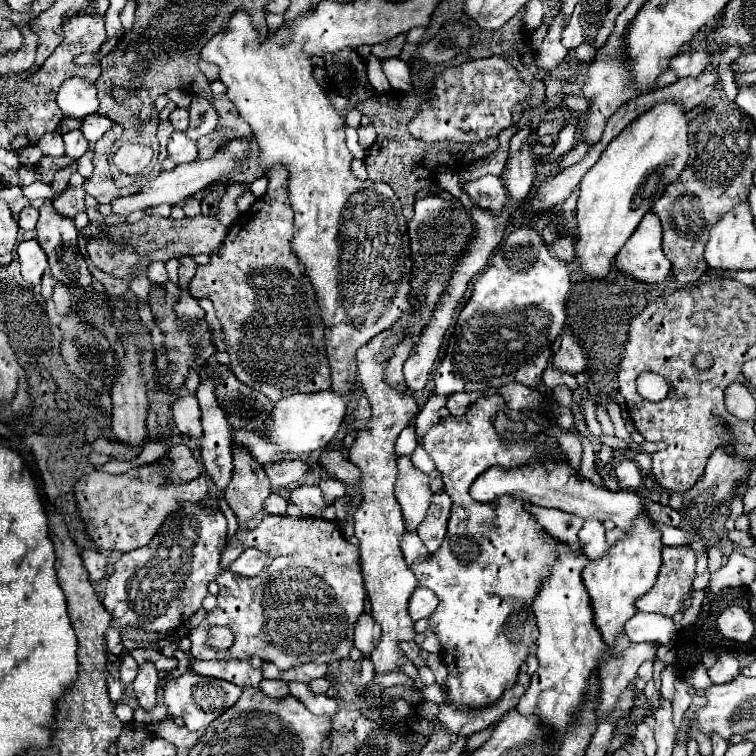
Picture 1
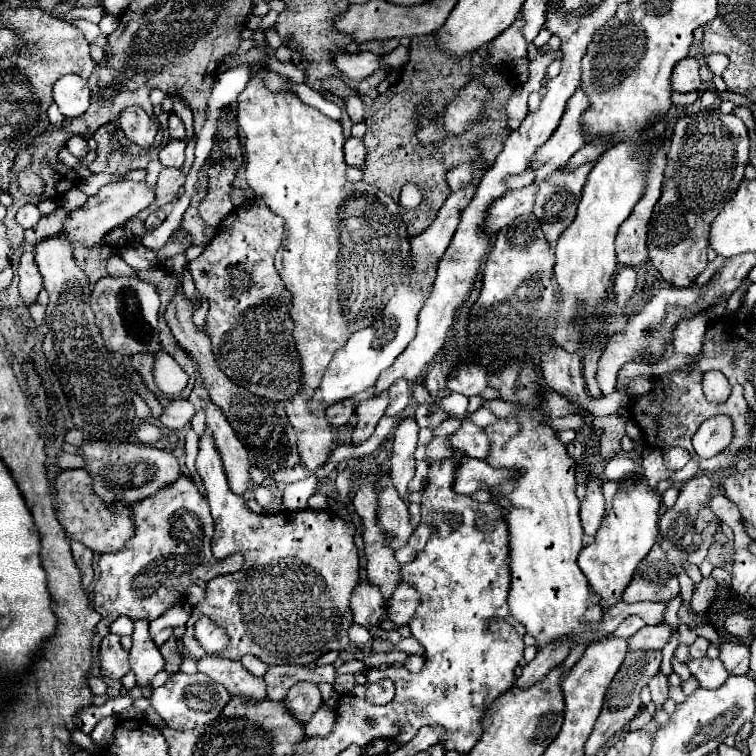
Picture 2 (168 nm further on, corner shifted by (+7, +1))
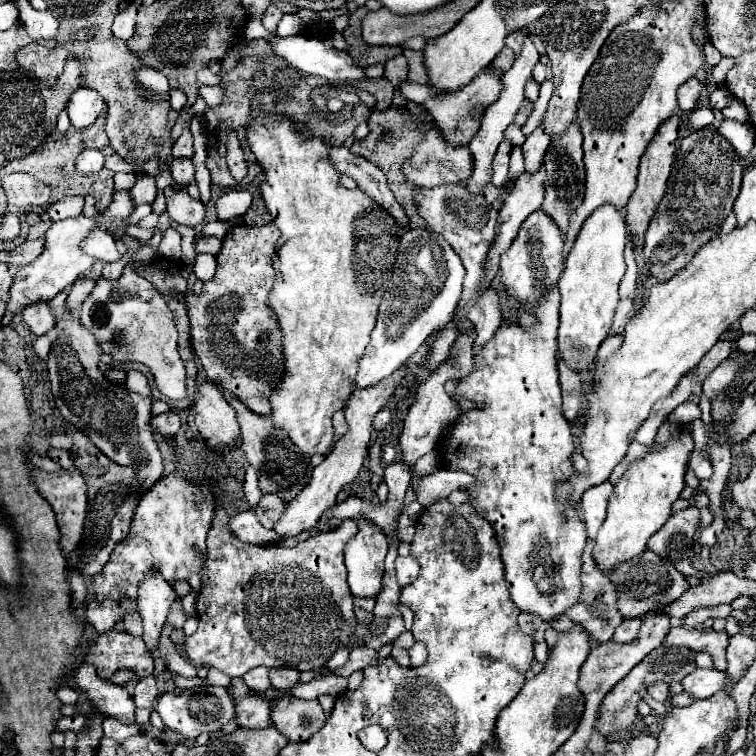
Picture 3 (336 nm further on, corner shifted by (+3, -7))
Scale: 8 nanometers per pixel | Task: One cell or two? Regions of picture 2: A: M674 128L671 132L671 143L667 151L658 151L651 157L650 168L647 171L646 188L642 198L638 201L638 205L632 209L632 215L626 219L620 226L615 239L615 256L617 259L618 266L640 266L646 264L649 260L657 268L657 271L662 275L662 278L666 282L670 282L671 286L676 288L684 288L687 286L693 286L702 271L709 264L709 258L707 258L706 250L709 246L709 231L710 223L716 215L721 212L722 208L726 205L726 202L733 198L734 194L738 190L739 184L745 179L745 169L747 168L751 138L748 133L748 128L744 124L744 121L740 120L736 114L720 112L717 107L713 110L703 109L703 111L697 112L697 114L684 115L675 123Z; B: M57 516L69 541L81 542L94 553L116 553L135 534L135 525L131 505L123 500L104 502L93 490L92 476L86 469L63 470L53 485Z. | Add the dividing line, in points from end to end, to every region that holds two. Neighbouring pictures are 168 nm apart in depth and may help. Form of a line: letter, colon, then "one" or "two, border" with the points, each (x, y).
A: two, border (666, 152), (660, 195), (652, 208), (647, 225), (646, 245), (650, 259)
B: one

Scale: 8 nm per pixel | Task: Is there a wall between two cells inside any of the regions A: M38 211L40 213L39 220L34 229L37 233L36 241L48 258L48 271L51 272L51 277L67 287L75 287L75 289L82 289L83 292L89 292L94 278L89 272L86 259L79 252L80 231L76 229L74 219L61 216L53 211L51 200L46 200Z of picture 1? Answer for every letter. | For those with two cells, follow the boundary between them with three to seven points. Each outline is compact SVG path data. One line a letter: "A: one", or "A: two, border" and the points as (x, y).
A: one

